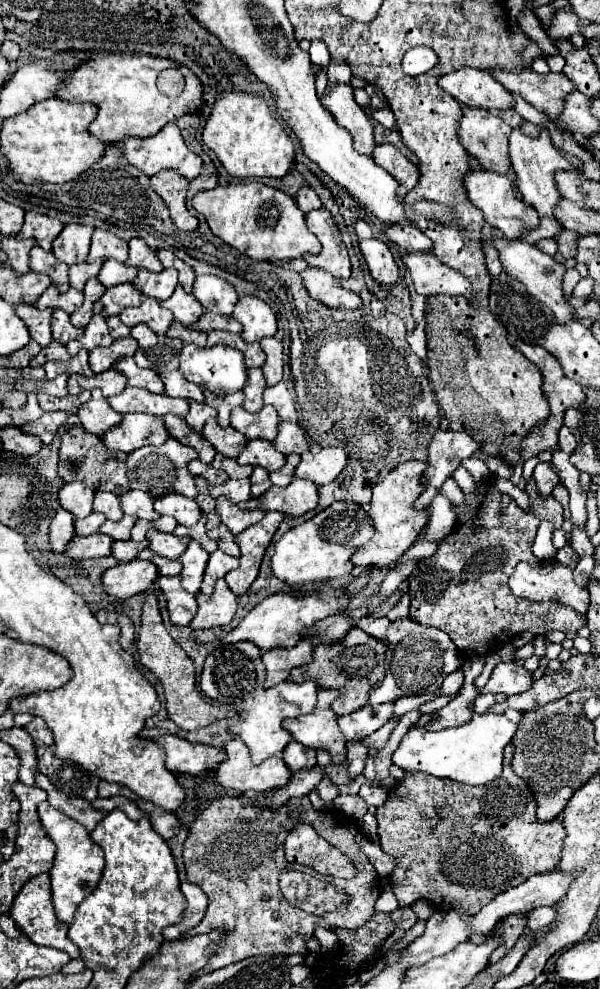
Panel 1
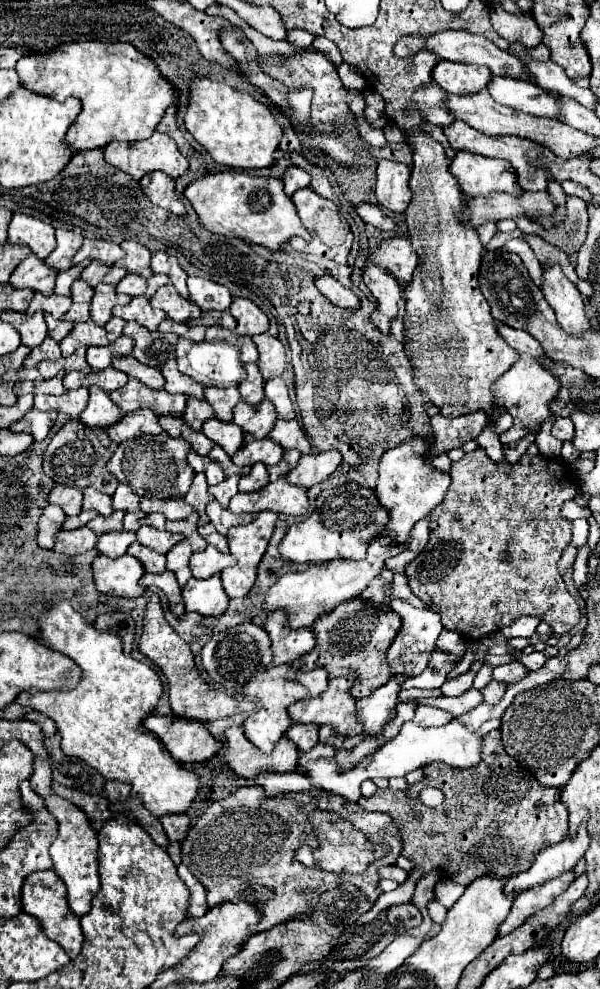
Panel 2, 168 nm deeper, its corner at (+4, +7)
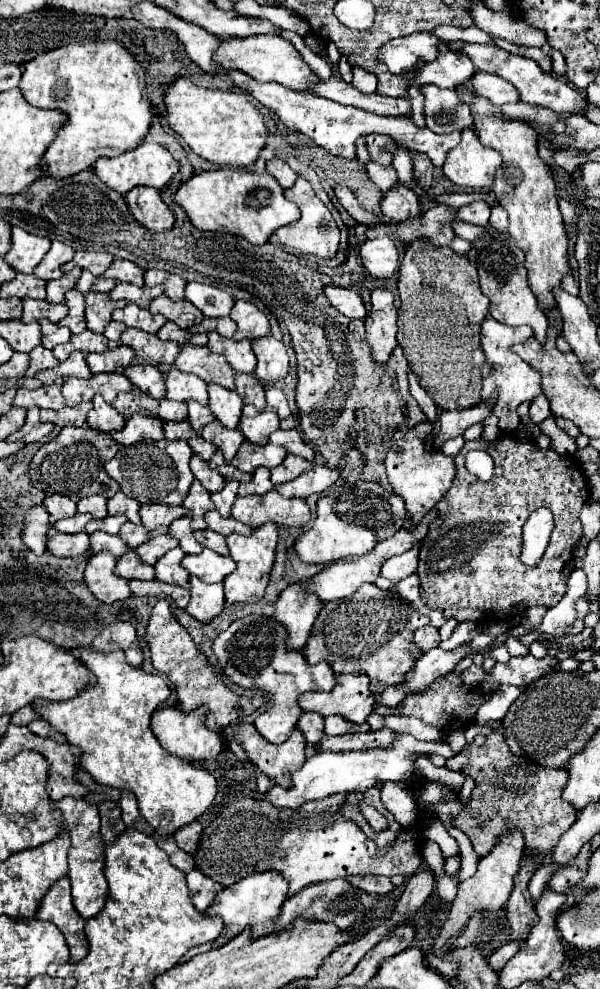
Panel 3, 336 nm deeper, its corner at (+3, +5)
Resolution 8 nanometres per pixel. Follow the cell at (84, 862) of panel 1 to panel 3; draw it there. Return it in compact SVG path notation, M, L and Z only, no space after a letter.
M72 796L56 802L56 808L62 810L64 824L68 826L68 832L72 838L72 846L68 850L68 864L70 864L68 878L72 882L72 900L80 916L88 920L104 908L106 894L108 894L108 882L102 872L104 870L104 842L100 838L98 808L94 804L84 802L82 798L72 798Z

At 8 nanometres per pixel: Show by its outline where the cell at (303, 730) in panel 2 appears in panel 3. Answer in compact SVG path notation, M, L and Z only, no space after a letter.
M304 712L304 714L300 716L296 728L304 734L308 746L316 746L316 744L324 738L324 718L322 718L320 714Z

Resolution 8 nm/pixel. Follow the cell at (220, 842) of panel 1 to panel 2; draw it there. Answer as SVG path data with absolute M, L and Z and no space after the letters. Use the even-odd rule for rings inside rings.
M243 786L235 794L213 802L197 824L189 830L181 844L183 864L193 872L193 876L207 888L207 904L221 904L221 900L237 900L239 894L247 892L249 886L261 884L273 888L275 900L269 900L263 908L263 918L257 926L251 928L251 934L269 930L277 924L283 924L297 914L307 914L317 904L317 898L327 888L337 886L339 882L351 880L355 882L371 900L381 896L379 888L379 868L387 864L395 864L401 854L401 836L399 832L391 832L385 836L385 828L393 828L393 820L383 812L367 812L357 802L349 802L343 796L327 794L323 790L305 790L305 792L289 792L277 798L267 798L265 790L259 786ZM315 808L327 808L337 812L341 818L349 820L357 828L365 832L371 840L389 840L391 852L389 856L373 862L361 874L331 874L317 868L303 868L295 860L295 852L303 844L317 846L317 836L311 830L309 814Z

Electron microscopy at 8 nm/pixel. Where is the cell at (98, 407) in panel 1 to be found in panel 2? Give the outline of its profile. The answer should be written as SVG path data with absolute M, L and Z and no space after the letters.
M97 386L89 388L89 402L85 410L81 412L81 422L87 426L99 426L109 428L111 424L117 424L121 420L121 410L111 402L109 394Z

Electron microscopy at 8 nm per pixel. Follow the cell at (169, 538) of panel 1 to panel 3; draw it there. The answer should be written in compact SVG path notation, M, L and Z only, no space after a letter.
M168 534L164 536L156 536L148 542L144 542L142 546L136 548L136 554L146 562L146 564L156 564L168 550L176 548L178 542L174 542L174 538L170 538Z

